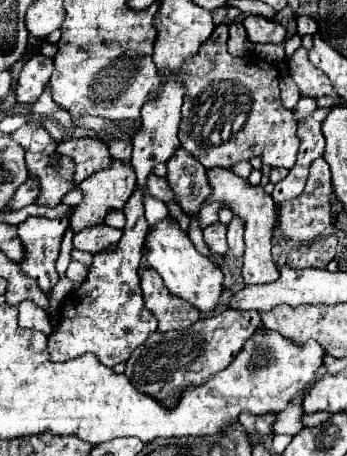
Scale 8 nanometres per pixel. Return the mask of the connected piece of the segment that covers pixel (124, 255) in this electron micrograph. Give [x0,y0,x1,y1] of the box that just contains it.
[48,189,158,367]

